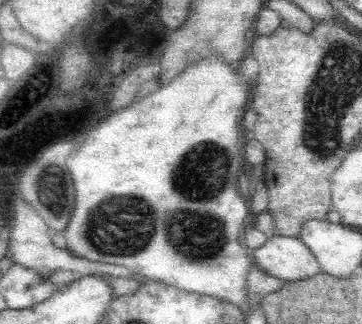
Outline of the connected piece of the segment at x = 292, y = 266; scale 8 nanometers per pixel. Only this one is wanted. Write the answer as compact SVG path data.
M269 235L250 255L259 269L283 281L308 279L322 272L315 255L295 236Z

